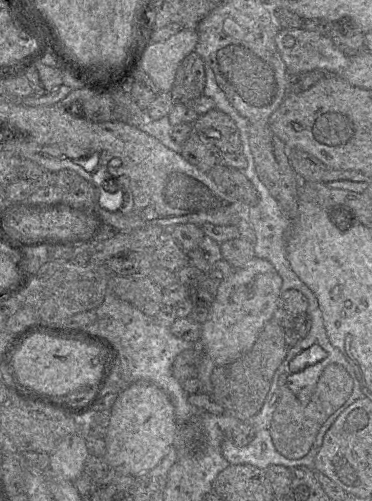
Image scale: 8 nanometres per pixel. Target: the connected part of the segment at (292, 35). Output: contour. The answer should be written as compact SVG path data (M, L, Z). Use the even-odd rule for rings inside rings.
M304 28L281 29L275 39L276 46L290 75L313 70L328 74L341 74L349 65L350 57L339 50L329 36Z

